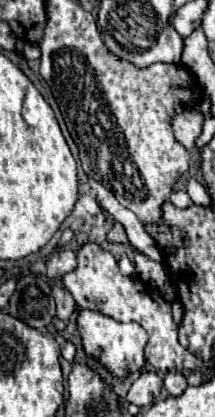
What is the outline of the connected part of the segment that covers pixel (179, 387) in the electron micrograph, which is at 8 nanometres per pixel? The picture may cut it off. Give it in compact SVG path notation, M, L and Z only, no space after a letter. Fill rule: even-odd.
M172 372L172 374L166 374L166 378L164 378L164 388L168 390L168 394L170 396L180 396L184 390L186 390L186 378L184 378L184 374L180 374L180 372Z

